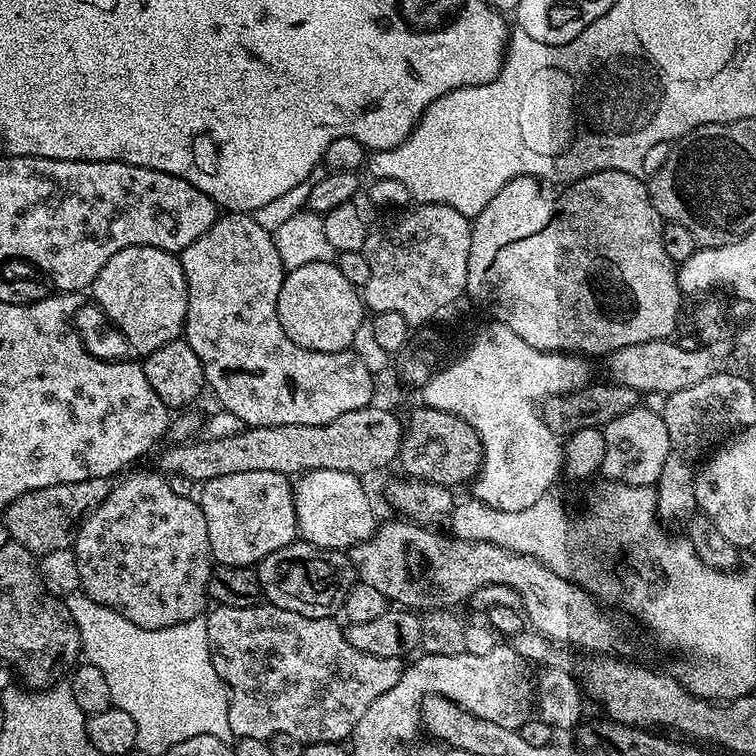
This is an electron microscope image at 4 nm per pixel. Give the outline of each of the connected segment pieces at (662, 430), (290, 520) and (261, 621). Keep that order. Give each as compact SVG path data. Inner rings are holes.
M637 406L621 418L612 419L605 425L603 434L606 454L601 471L607 479L630 485L655 485L670 450L669 430L661 413Z
M250 470L242 474L226 474L222 478L214 478L203 487L199 505L206 518L206 534L210 538L212 559L216 564L239 568L255 566L262 558L266 558L266 554L274 554L274 550L282 550L282 546L297 539L296 515L292 501L294 488L289 477L270 470Z
M261 602L245 608L216 606L207 613L206 619L208 622L210 658L212 659L214 670L218 670L218 678L228 690L230 730L233 737L236 738L258 738L259 740L268 741L274 734L291 734L293 738L298 738L298 742L303 744L313 744L314 742L334 742L338 744L347 741L351 737L352 731L358 726L358 718L362 718L362 714L366 714L366 710L370 707L370 702L374 702L374 698L386 694L386 690L390 690L400 681L400 673L402 671L400 660L378 658L370 654L362 654L362 650L354 650L354 646L350 646L350 642L344 636L344 628L341 625L336 625L337 621L332 618L327 620L306 618L302 614L294 614L294 610L282 610L273 604Z

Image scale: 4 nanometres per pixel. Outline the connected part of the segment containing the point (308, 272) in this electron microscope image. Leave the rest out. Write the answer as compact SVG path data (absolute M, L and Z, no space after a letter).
M320 260L309 262L304 266L291 269L285 275L282 286L278 290L276 302L278 322L282 324L282 330L290 342L302 346L311 352L346 352L354 342L354 334L358 334L358 326L366 322L366 307L362 299L362 292L357 285L342 274L339 263Z

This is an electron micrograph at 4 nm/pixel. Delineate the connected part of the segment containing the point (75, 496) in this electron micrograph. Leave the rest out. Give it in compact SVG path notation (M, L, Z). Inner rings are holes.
M90 478L82 482L66 482L30 490L3 509L2 522L11 543L20 544L37 557L54 550L71 549L76 543L76 532L89 512L93 512L110 494L114 486L109 478Z

